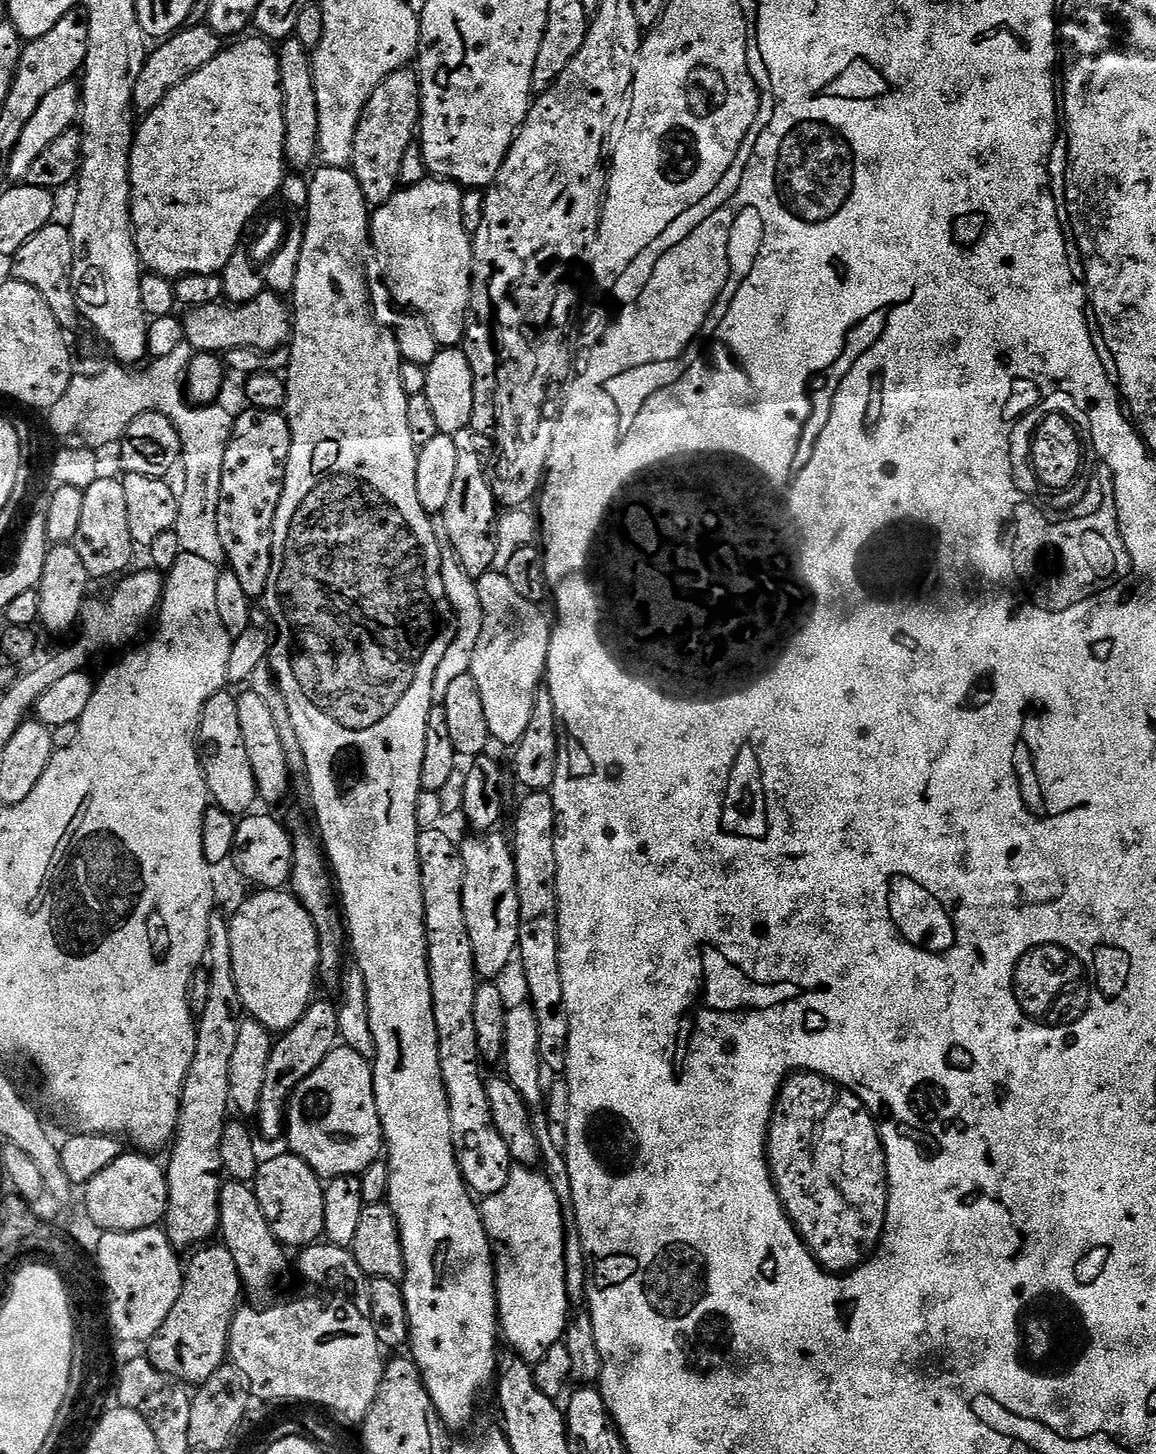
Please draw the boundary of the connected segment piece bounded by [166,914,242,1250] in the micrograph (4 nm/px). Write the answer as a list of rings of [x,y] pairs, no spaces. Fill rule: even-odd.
[[[214,914],[208,931],[207,963],[210,967],[206,1010],[198,1014],[194,1062],[186,1074],[180,1095],[180,1113],[176,1134],[170,1144],[172,1157],[166,1163],[168,1177],[168,1215],[166,1231],[177,1250],[204,1246],[220,1230],[220,1189],[222,1187],[222,1130],[230,1119],[230,1062],[234,1046],[238,1046],[238,1030],[242,1005],[234,978],[234,962],[230,954],[229,917]],[[221,1176],[221,1180],[220,1180]],[[196,1244],[196,1245],[195,1245]]]

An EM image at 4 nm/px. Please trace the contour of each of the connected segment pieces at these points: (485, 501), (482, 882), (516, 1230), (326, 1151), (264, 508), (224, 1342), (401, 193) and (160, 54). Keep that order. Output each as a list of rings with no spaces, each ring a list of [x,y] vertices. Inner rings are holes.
[[[471,431],[459,432],[454,438],[458,446],[458,466],[454,470],[454,490],[450,490],[450,502],[446,502],[442,513],[442,523],[446,526],[446,534],[450,534],[450,542],[462,562],[462,566],[473,577],[480,577],[493,571],[496,558],[496,526],[498,523],[498,505],[496,495],[492,493],[492,482],[489,473],[484,473],[484,460],[476,449],[477,437]]]
[[[476,834],[459,845],[464,859],[463,910],[477,977],[492,982],[508,968],[520,947],[520,903],[512,844],[500,834]]]
[[[528,1166],[513,1167],[506,1186],[502,1190],[498,1190],[498,1194],[483,1197],[482,1203],[479,1205],[480,1216],[484,1219],[484,1229],[488,1231],[488,1238],[492,1241],[492,1254],[496,1261],[496,1300],[500,1310],[500,1331],[503,1339],[505,1341],[508,1339],[509,1346],[516,1351],[513,1353],[519,1359],[532,1366],[535,1366],[544,1357],[546,1350],[550,1350],[550,1346],[559,1344],[565,1339],[570,1323],[570,1315],[568,1316],[570,1301],[568,1299],[568,1291],[566,1290],[566,1245],[564,1245],[566,1217],[562,1214],[560,1199],[554,1190],[551,1180],[548,1179],[543,1171],[536,1171],[540,1170],[533,1170]]]
[[[337,1046],[324,1062],[296,1088],[288,1101],[286,1141],[291,1155],[300,1156],[321,1178],[359,1177],[385,1151],[384,1127],[378,1114],[374,1094],[372,1064],[362,1054],[345,1046]]]
[[[250,406],[243,414],[235,417],[232,437],[226,446],[226,458],[222,466],[221,502],[218,503],[218,533],[227,556],[227,567],[234,574],[238,574],[242,590],[246,590],[246,594],[253,598],[263,597],[270,582],[274,518],[282,502],[291,445],[292,431],[288,425],[287,415],[283,411],[271,412]]]
[[[204,1246],[191,1253],[192,1261],[186,1264],[182,1294],[146,1348],[147,1358],[154,1367],[189,1386],[206,1383],[210,1374],[225,1364],[232,1319],[242,1304],[242,1285],[238,1266],[234,1266],[234,1254],[223,1246],[212,1247]]]
[[[426,178],[421,184],[401,187],[388,203],[379,205],[370,216],[372,247],[376,250],[389,296],[404,310],[427,318],[441,349],[463,345],[472,303],[472,240],[470,228],[464,225],[463,195],[459,184]]]
[[[207,24],[185,26],[157,44],[160,45],[153,52],[151,49],[145,55],[142,74],[138,74],[138,82],[134,86],[132,106],[140,114],[153,112],[162,102],[162,98],[166,98],[166,94],[174,90],[174,86],[182,86],[182,82],[186,82],[190,74],[198,74],[202,66],[214,62],[214,58],[222,51],[222,37]]]

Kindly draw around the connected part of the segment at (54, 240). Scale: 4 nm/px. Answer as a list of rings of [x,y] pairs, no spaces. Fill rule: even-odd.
[[[53,222],[46,225],[34,238],[27,240],[16,255],[11,257],[11,275],[15,279],[26,282],[46,298],[50,310],[54,310],[54,318],[65,329],[71,330],[82,324],[82,317],[76,305],[76,289],[72,283],[72,259],[74,258],[74,242],[70,238],[68,224]]]

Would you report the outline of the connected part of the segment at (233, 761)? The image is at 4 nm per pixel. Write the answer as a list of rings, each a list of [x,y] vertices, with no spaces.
[[[225,690],[214,694],[214,698],[204,704],[198,737],[200,763],[204,765],[204,777],[215,807],[226,810],[237,818],[243,818],[258,804],[258,791],[250,754],[246,752],[246,741],[242,736],[242,725],[238,722],[238,702],[230,692]]]

